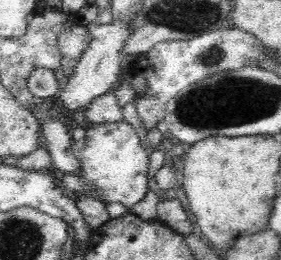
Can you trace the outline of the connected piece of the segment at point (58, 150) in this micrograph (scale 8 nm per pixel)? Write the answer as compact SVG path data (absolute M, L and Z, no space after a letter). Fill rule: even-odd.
M34 96L33 101L35 106L32 112L39 123L43 143L51 156L51 170L57 174L59 172L79 174L81 166L72 153L74 141L70 133L71 128L50 116L50 107L43 102L42 98Z

